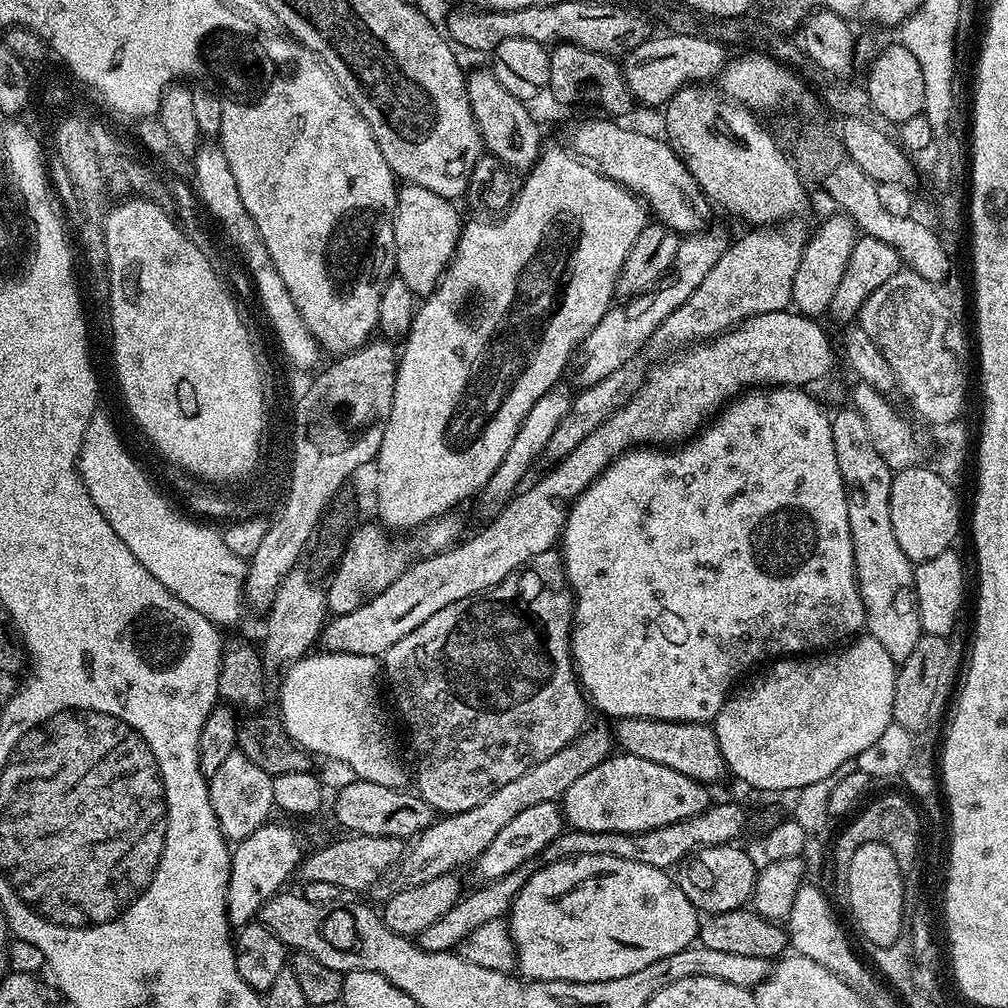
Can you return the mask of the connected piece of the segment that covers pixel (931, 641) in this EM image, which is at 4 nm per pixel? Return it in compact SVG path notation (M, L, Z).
M921 635L920 640L914 646L914 650L910 650L910 654L899 665L896 674L896 685L894 686L894 710L892 711L893 721L906 729L907 732L913 734L924 734L932 728L940 720L940 715L944 712L944 707L948 704L948 695L953 692L958 684L958 672L956 676L956 665L958 658L955 657L948 645L947 639L942 636Z

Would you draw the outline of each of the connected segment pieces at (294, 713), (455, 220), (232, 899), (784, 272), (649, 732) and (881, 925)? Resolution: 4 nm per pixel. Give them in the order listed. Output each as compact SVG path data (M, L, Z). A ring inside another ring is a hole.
M320 650L287 665L283 676L279 723L298 747L316 758L346 762L366 782L390 788L405 785L398 744L380 705L376 679L381 679L382 664L377 657Z
M404 184L396 193L394 218L394 246L396 247L395 275L410 286L412 295L423 298L440 283L440 277L456 255L460 241L462 219L456 213L457 205L417 184Z
M263 824L254 834L239 841L232 848L232 869L228 883L228 922L232 926L243 926L257 919L264 903L285 887L288 875L297 871L302 859L300 836L284 824Z
M785 222L779 226L756 226L741 240L733 239L718 258L714 270L706 274L702 286L658 326L650 344L656 348L695 346L720 336L744 320L758 314L783 312L792 303L791 290L797 273L806 232L800 222ZM675 344L680 344L676 345Z
M650 718L617 719L615 724L614 744L621 753L646 758L646 762L658 762L658 766L670 766L670 770L678 770L678 774L686 774L691 780L698 780L705 786L712 786L715 780L726 776L718 738L708 724L681 724Z
M878 841L858 847L850 858L846 906L852 911L856 928L874 947L889 947L902 928L902 871L894 854Z

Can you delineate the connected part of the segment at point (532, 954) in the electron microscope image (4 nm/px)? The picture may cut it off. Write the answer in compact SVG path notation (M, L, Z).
M575 856L537 867L514 898L512 911L506 917L516 946L519 975L525 981L610 982L643 970L658 958L670 958L670 954L692 947L698 940L701 917L690 898L682 894L679 883L668 876L663 868L613 856Z

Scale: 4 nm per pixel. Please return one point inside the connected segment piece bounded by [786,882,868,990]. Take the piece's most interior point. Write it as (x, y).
(813, 932)

